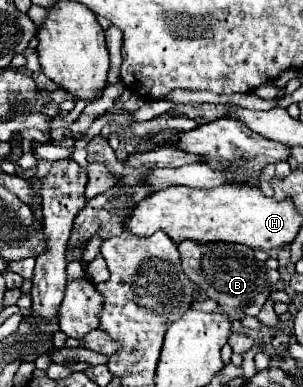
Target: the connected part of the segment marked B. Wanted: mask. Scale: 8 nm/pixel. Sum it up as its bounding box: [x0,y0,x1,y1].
[177,241,271,319]

